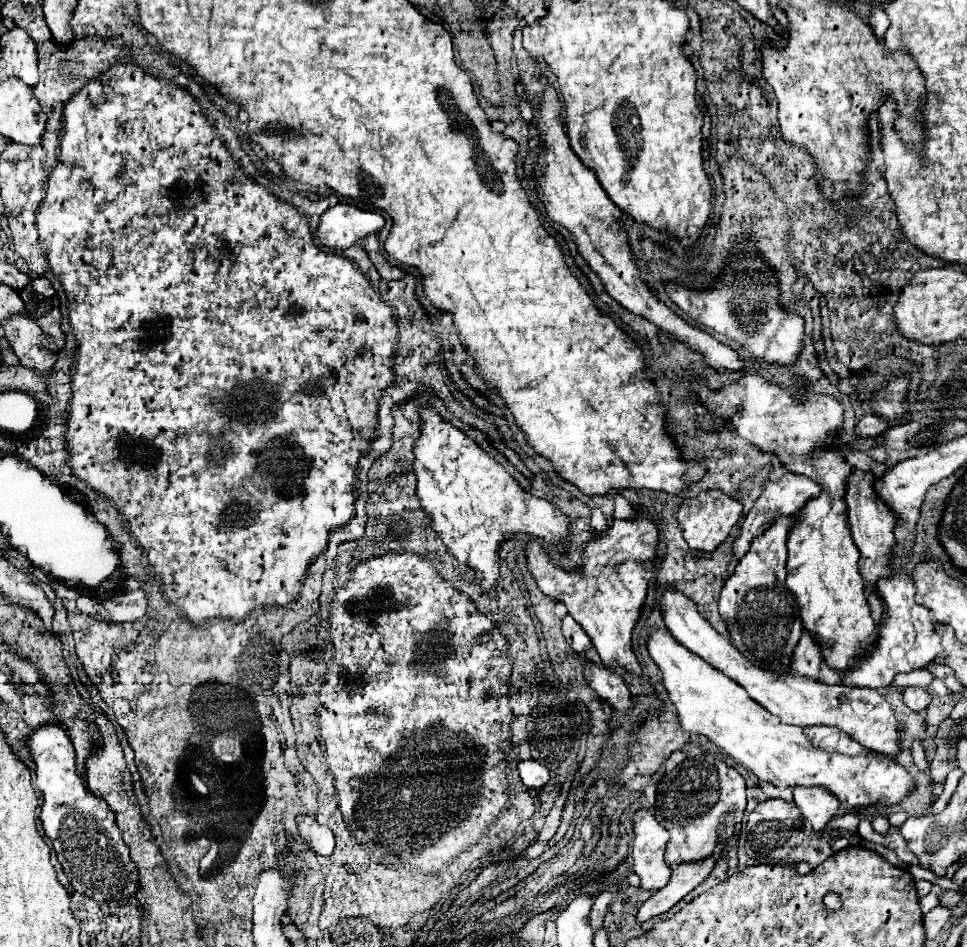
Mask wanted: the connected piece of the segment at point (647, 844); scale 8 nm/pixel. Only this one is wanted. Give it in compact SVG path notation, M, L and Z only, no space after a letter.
M638 810L634 816L634 848L632 848L632 860L634 860L634 872L642 880L644 890L660 890L670 880L670 866L664 860L666 844L670 840L668 830L664 830L652 812Z

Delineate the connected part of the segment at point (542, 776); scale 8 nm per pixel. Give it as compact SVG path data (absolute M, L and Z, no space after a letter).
M524 760L518 764L520 778L530 788L542 788L550 780L550 772L538 760Z

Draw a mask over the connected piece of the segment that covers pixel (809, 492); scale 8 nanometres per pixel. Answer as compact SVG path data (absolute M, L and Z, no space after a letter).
M786 472L780 480L768 480L764 486L762 486L762 494L760 498L754 502L752 510L748 512L746 520L744 520L744 526L742 526L742 534L740 538L734 542L734 556L736 560L740 560L748 548L750 548L750 542L760 536L764 530L768 530L772 526L772 522L776 522L778 516L792 516L792 514L798 514L802 510L802 506L806 504L806 500L810 498L816 498L820 494L820 484L816 484L814 480L810 480L808 476L802 476L802 474L792 474L792 472Z

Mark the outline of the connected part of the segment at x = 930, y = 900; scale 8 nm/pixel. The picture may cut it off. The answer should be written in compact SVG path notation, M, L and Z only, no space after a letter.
M934 884L932 890L930 890L930 894L926 894L924 898L920 898L920 908L922 908L922 912L926 914L926 912L930 912L934 906L940 906L940 896L942 896L942 888Z

